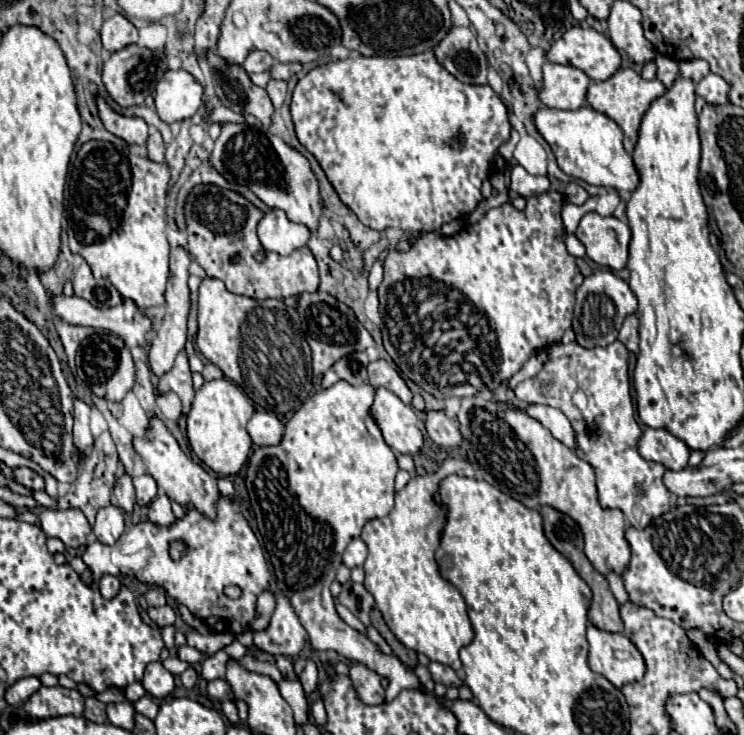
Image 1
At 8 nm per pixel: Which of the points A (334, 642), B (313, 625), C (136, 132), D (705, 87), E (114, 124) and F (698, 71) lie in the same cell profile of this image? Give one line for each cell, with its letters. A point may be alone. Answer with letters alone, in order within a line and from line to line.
A B
C E
D
F

